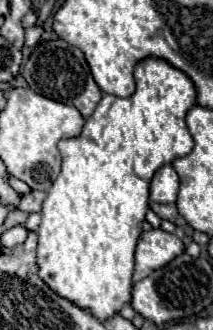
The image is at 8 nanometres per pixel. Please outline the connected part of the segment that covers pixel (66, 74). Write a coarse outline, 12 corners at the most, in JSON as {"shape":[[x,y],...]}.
{"shape":[[40,42],[28,86],[92,116],[102,98],[80,48]]}

